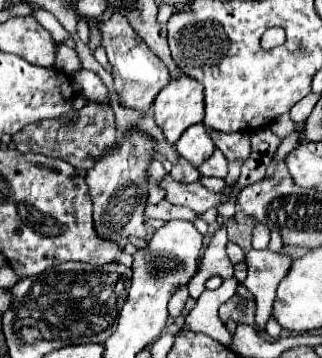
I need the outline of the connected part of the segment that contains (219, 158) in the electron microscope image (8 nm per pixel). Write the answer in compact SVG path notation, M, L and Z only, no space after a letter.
M214 151L214 155L210 159L206 159L200 167L198 167L202 177L220 177L224 179L228 175L228 161L222 155L222 151Z

